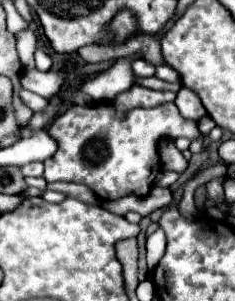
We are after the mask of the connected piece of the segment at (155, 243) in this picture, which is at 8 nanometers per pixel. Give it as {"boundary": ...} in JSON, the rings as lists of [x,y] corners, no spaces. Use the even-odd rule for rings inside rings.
{"boundary":[[[157,229],[153,235],[147,237],[147,265],[149,271],[153,271],[153,267],[159,263],[159,257],[163,257],[165,253],[165,233],[161,229]]]}

